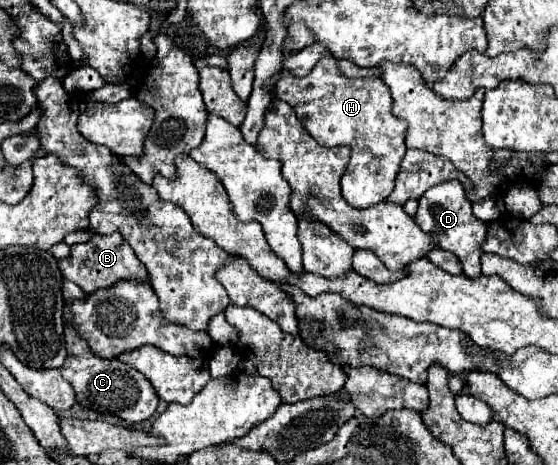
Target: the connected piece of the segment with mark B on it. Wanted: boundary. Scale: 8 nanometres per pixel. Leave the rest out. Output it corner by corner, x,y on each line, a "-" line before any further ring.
94,233
90,241
70,247
70,257
60,259
58,267
66,281
74,281
84,293
94,293
96,289
110,287
122,279
146,279
146,267
138,261
134,251
126,241
122,241
120,233
100,235

